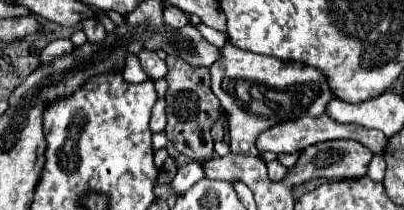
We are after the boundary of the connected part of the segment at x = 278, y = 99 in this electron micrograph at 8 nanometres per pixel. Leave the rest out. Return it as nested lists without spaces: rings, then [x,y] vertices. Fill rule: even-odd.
[[[230,43],[222,49],[222,53],[224,57],[210,67],[210,75],[214,95],[228,115],[232,153],[258,155],[256,137],[262,131],[296,117],[320,117],[328,103],[336,97],[328,85],[328,77],[316,67],[300,65],[300,61],[282,61],[278,57],[242,51]]]

